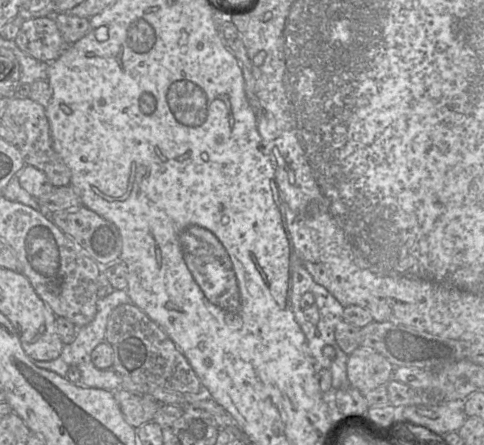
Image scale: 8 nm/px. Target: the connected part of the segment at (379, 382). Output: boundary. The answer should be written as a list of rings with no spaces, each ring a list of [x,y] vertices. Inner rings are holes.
[[[359,347],[348,355],[347,377],[351,387],[361,393],[385,385],[392,379],[395,367],[381,354]]]

